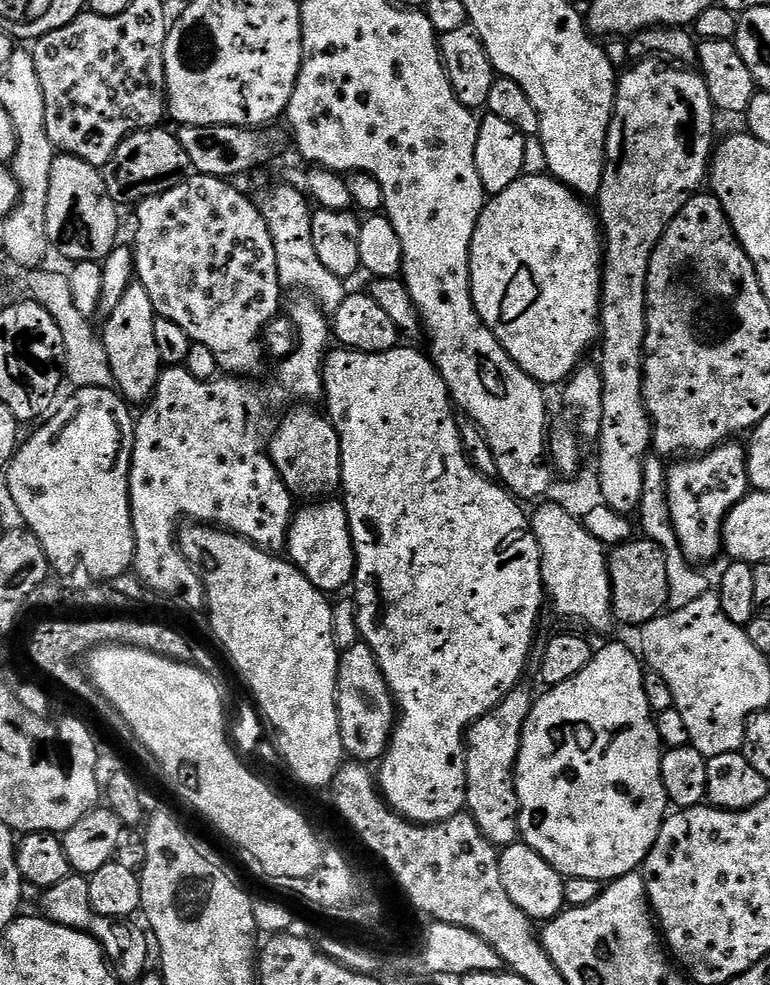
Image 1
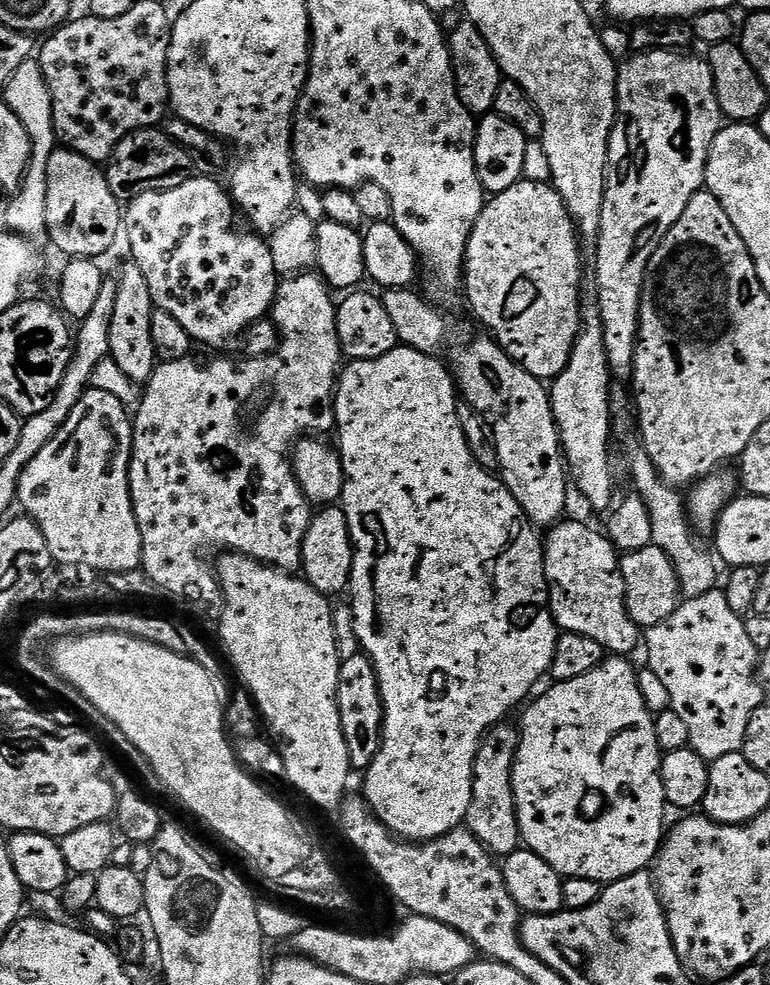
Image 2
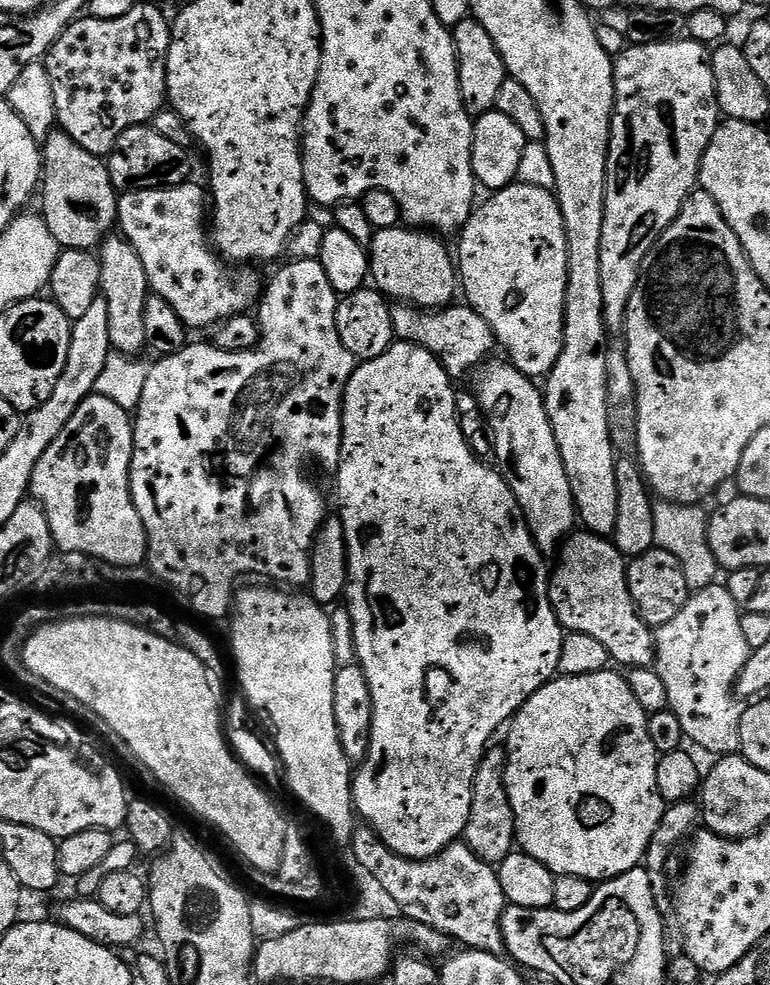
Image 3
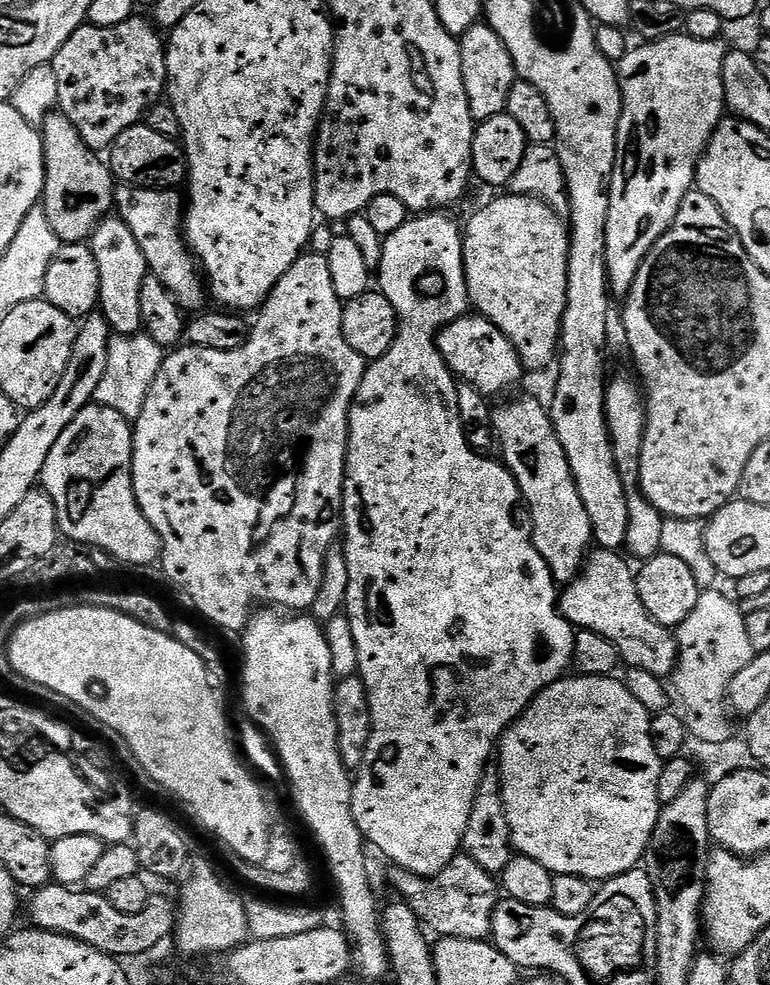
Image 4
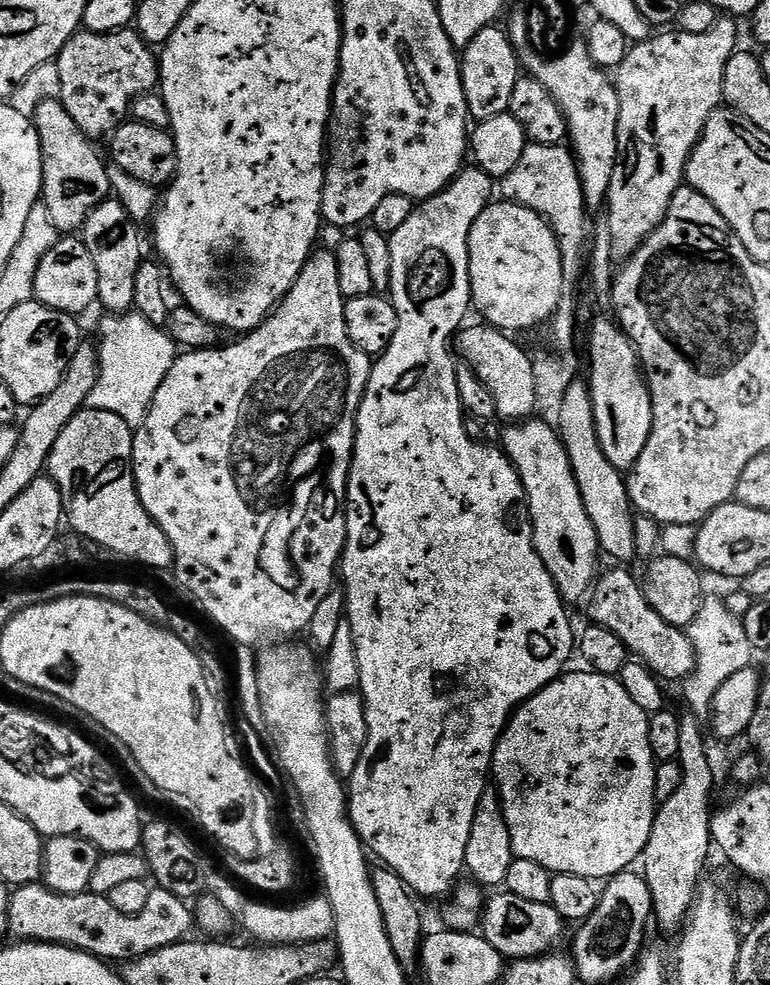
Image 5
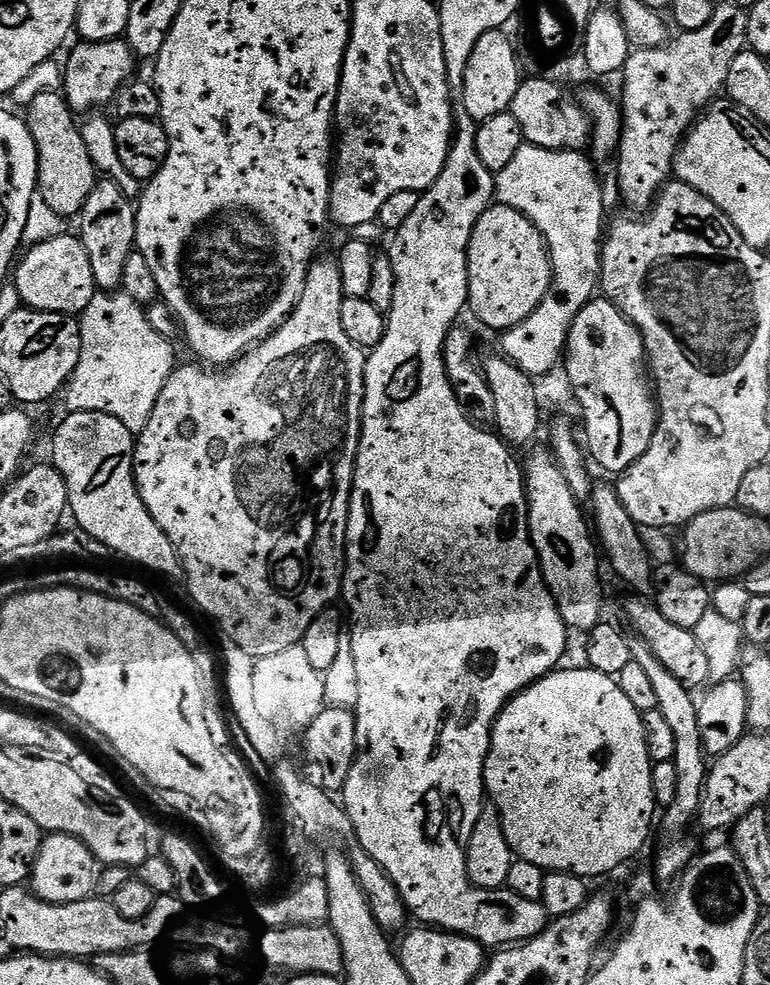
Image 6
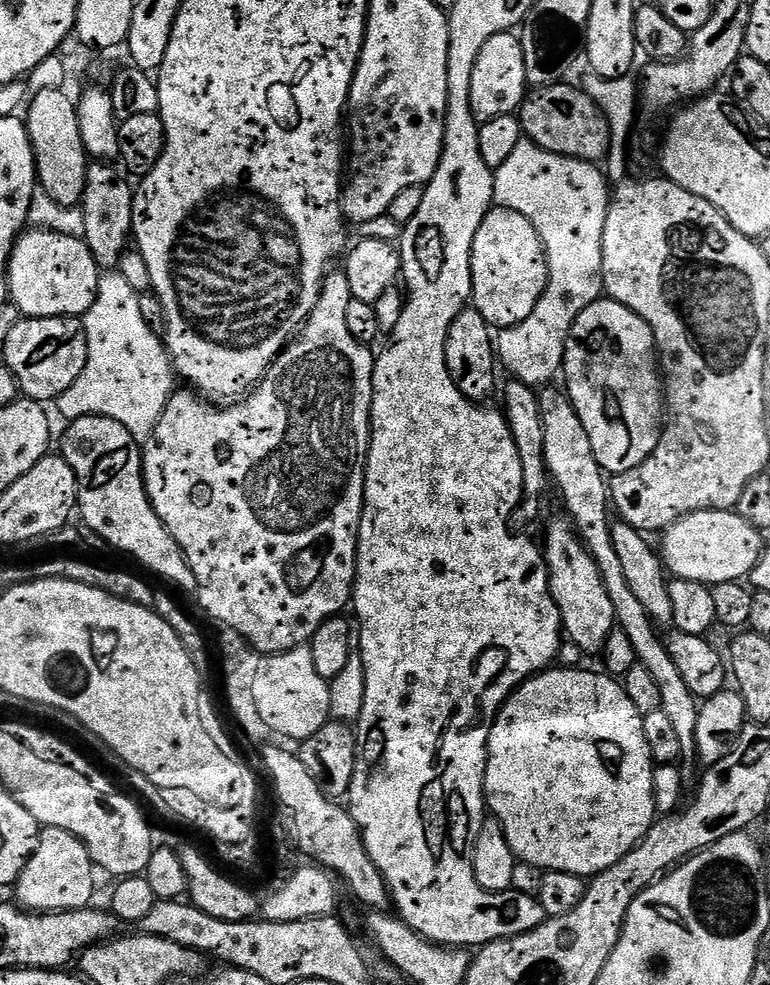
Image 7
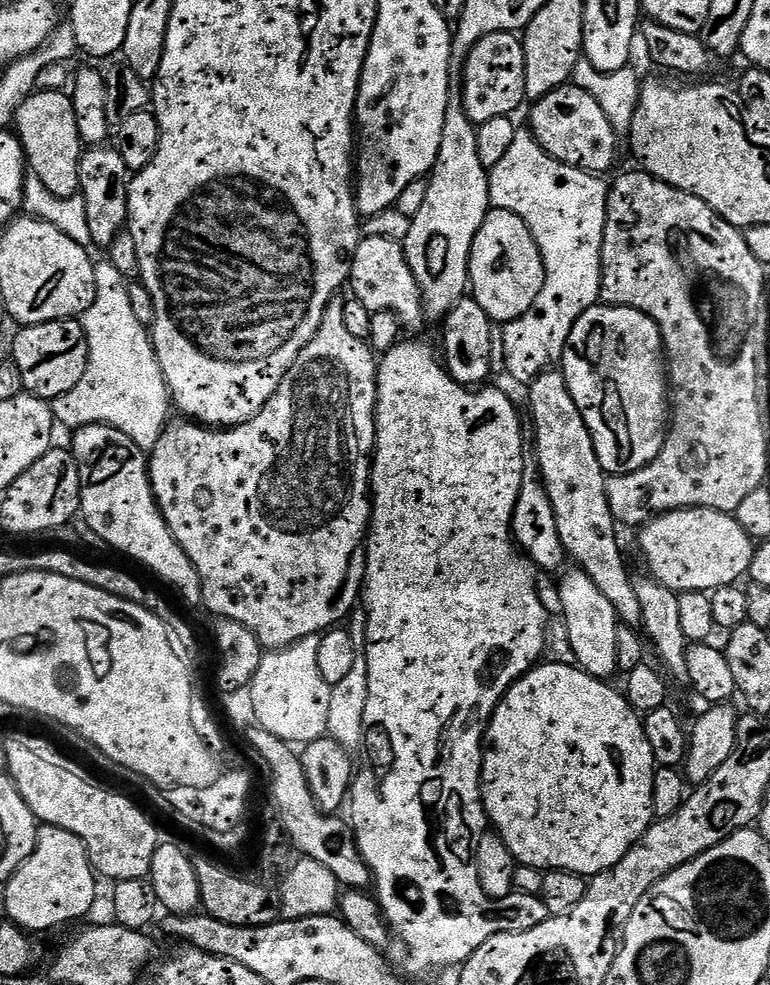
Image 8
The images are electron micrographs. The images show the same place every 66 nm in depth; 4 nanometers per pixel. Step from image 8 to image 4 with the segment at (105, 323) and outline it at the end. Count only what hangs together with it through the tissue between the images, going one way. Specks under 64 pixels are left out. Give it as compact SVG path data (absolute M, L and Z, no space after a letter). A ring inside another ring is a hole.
M113 335L108 342L106 374L102 374L102 382L98 382L95 403L110 410L118 410L118 414L122 414L129 422L135 422L138 414L142 414L146 394L150 394L150 386L162 366L165 355L165 349L160 348L158 342L146 335Z

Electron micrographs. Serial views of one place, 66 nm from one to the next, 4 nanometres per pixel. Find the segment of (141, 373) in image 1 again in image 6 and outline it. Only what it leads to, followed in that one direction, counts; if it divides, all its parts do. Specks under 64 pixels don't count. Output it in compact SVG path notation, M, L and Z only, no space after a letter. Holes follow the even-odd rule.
M101 179L94 186L86 206L78 217L78 238L90 258L90 270L94 270L97 289L115 292L122 282L122 270L126 270L126 258L136 246L136 204L113 180Z

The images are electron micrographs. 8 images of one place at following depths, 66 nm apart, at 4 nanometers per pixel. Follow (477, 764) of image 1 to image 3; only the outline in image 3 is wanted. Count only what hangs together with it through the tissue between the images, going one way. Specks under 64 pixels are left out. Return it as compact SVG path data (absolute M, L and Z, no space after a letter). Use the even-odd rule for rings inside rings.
M489 747L478 766L470 802L470 818L466 822L466 830L462 837L463 843L468 844L480 858L493 866L499 866L518 844L516 819L504 781L504 767L508 761L508 754L503 747L496 747Z

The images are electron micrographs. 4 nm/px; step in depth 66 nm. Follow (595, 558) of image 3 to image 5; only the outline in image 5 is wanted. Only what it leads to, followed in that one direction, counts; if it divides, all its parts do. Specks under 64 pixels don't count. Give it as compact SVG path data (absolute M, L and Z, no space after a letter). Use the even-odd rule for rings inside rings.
M612 566L609 572L601 571L590 593L586 607L592 617L591 623L614 630L618 638L627 646L629 653L644 664L661 682L688 679L696 668L694 646L687 631L678 626L670 626L661 616L654 614L650 602L646 602L641 581L627 572L627 567Z

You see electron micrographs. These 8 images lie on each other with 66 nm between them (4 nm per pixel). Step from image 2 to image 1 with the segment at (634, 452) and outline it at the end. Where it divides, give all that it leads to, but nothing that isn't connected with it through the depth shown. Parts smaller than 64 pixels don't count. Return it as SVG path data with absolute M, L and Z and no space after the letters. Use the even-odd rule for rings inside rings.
M650 454L644 460L642 502L638 509L639 516L645 539L652 540L659 545L666 558L668 608L674 610L690 606L695 599L710 590L710 584L708 584L707 578L700 573L703 571L689 563L685 555L682 554L677 535L674 534L672 519L669 516L667 467L665 461L655 454Z

